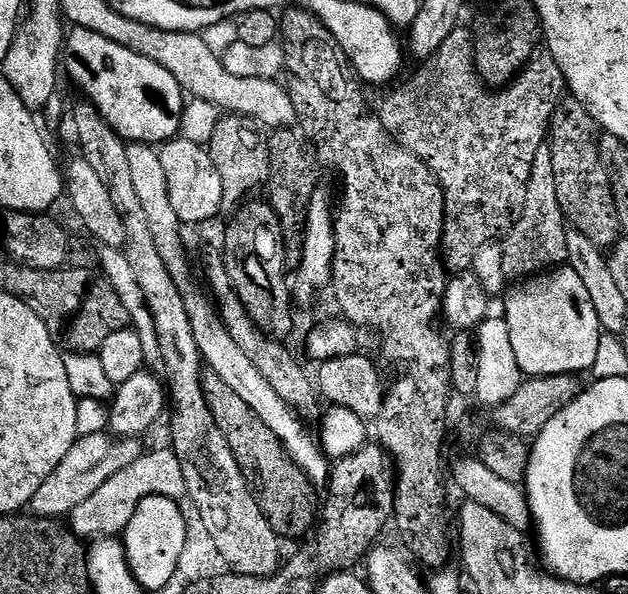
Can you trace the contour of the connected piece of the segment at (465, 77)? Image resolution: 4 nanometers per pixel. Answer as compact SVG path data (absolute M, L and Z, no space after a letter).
M460 25L448 35L447 40L444 41L437 54L431 56L407 83L401 83L399 82L393 88L395 91L382 103L382 111L380 110L382 124L386 132L397 143L404 145L404 149L416 153L416 157L420 157L420 161L424 161L428 165L428 169L432 169L432 173L438 178L438 184L442 186L444 197L450 201L446 205L446 228L442 234L444 262L451 272L469 272L473 268L474 258L480 253L480 249L484 249L499 237L505 236L525 209L525 199L528 197L529 178L532 177L533 162L536 160L537 150L547 142L550 122L554 120L554 111L567 94L566 78L563 70L560 69L549 53L538 53L518 72L513 83L507 83L501 89L491 89L482 82L482 76L479 75L478 67L475 65L473 32L467 26Z

